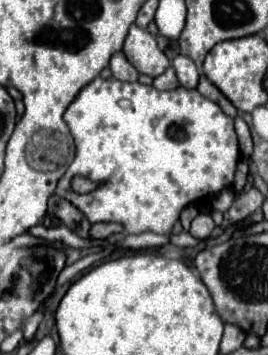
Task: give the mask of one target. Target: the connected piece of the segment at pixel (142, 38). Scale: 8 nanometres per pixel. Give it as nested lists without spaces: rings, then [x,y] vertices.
[[[138,25],[130,27],[122,51],[124,51],[126,59],[144,75],[158,77],[170,67],[170,61],[158,49],[156,39],[146,29],[142,29]]]

